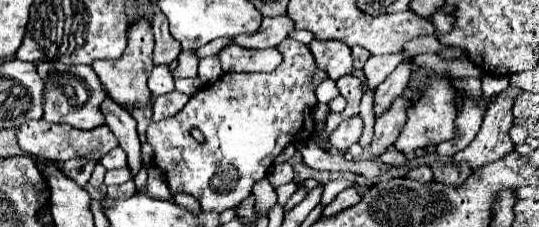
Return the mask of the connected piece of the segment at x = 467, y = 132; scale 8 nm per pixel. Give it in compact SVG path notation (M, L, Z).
M464 97L460 101L460 115L458 115L458 135L446 143L440 143L436 147L438 155L454 157L458 151L462 151L478 133L480 123L484 117L484 105L474 103L470 97Z

